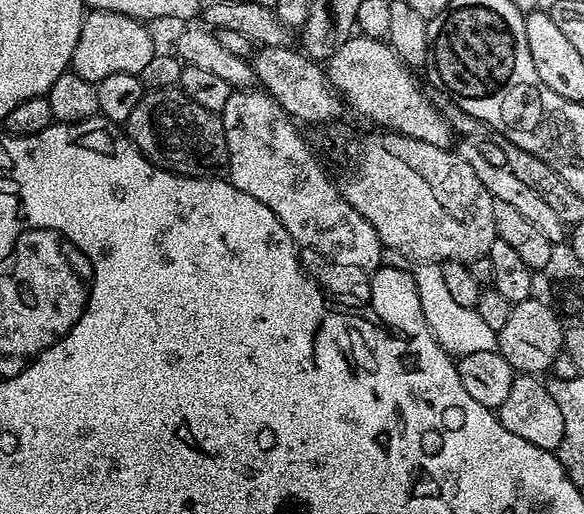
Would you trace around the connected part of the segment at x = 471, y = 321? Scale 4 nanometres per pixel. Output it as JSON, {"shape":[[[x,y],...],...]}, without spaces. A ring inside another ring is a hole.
{"shape":[[[416,262],[410,268],[418,298],[422,302],[422,314],[428,324],[428,329],[436,335],[436,341],[441,348],[447,350],[449,357],[459,358],[466,354],[478,354],[478,350],[497,351],[497,333],[480,317],[475,308],[461,306],[454,302],[442,279],[440,264],[436,262]]]}

